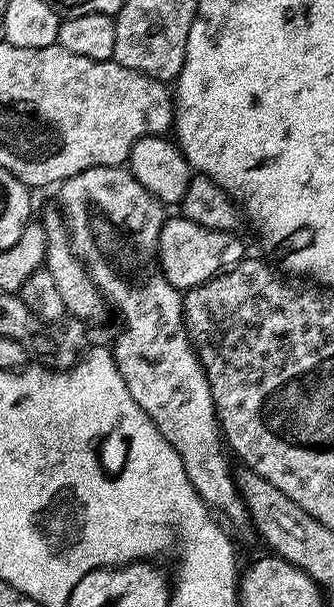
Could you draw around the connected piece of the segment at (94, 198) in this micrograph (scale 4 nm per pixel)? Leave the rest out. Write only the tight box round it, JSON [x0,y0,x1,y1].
[58,166,248,532]

